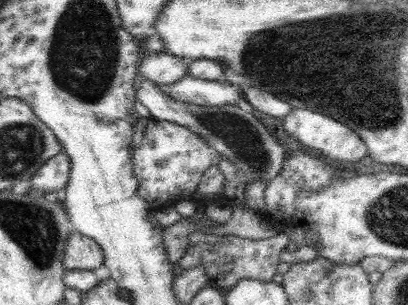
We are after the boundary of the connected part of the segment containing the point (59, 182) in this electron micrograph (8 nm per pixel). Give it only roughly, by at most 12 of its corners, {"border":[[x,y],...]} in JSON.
{"border":[[60,151],[38,167],[29,188],[60,196],[69,158]]}

